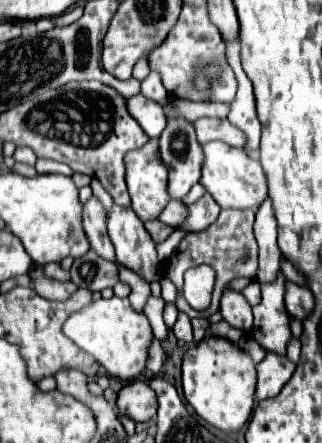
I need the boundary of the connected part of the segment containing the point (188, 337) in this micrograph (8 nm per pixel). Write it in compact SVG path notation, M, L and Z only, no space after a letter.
M179 313L175 325L171 327L173 335L183 341L183 343L191 343L193 341L193 331L191 331L191 319L185 313Z

